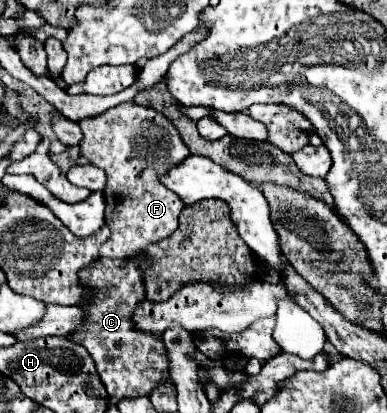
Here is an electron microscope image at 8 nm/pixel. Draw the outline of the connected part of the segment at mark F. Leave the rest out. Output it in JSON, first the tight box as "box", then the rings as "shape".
{"box":[80,101,190,257],"shape":[[[128,101],[98,117],[82,119],[80,127],[84,133],[80,141],[80,155],[106,173],[104,199],[110,237],[100,247],[100,257],[134,257],[148,245],[170,237],[178,229],[178,215],[184,203],[176,193],[162,185],[160,177],[190,155],[174,123],[156,109]]]}

